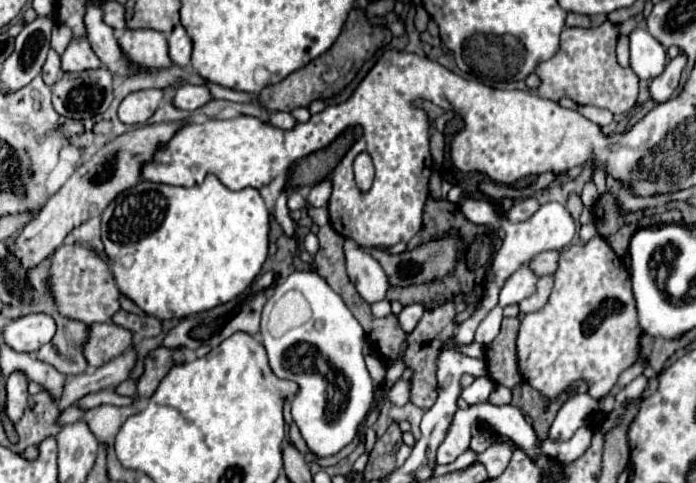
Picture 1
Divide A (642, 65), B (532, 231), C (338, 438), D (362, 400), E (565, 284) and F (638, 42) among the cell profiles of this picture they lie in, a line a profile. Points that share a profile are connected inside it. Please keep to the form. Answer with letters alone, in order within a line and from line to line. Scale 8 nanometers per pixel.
A F
B
C D
E

